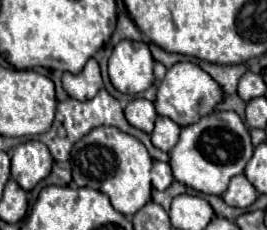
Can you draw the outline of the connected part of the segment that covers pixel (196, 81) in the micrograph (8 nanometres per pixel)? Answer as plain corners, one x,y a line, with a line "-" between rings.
177,62
167,70
165,78
158,85
155,110
163,116
169,116
179,126
189,126
195,124
199,118
213,114
223,102
223,98
223,88
203,68
199,68
193,62

